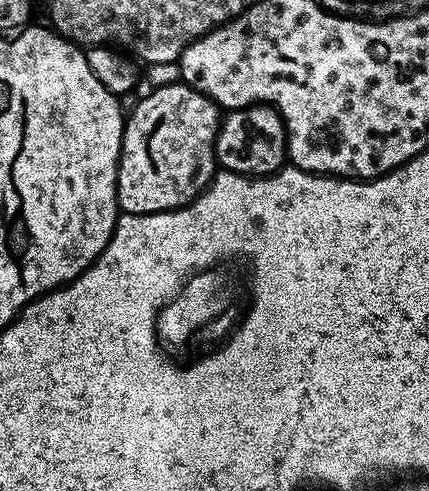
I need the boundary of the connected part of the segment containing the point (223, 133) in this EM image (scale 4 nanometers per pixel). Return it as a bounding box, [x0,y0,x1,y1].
[215,104,288,177]

